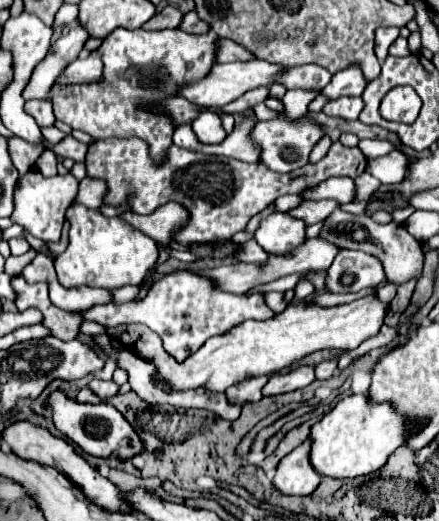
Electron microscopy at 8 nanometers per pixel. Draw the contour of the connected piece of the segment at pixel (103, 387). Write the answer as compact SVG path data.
M92 380L88 386L90 386L90 390L96 392L96 396L100 396L102 400L106 400L106 398L110 398L110 396L116 396L118 390L120 390L120 386L118 386L114 380L110 380L110 382Z

